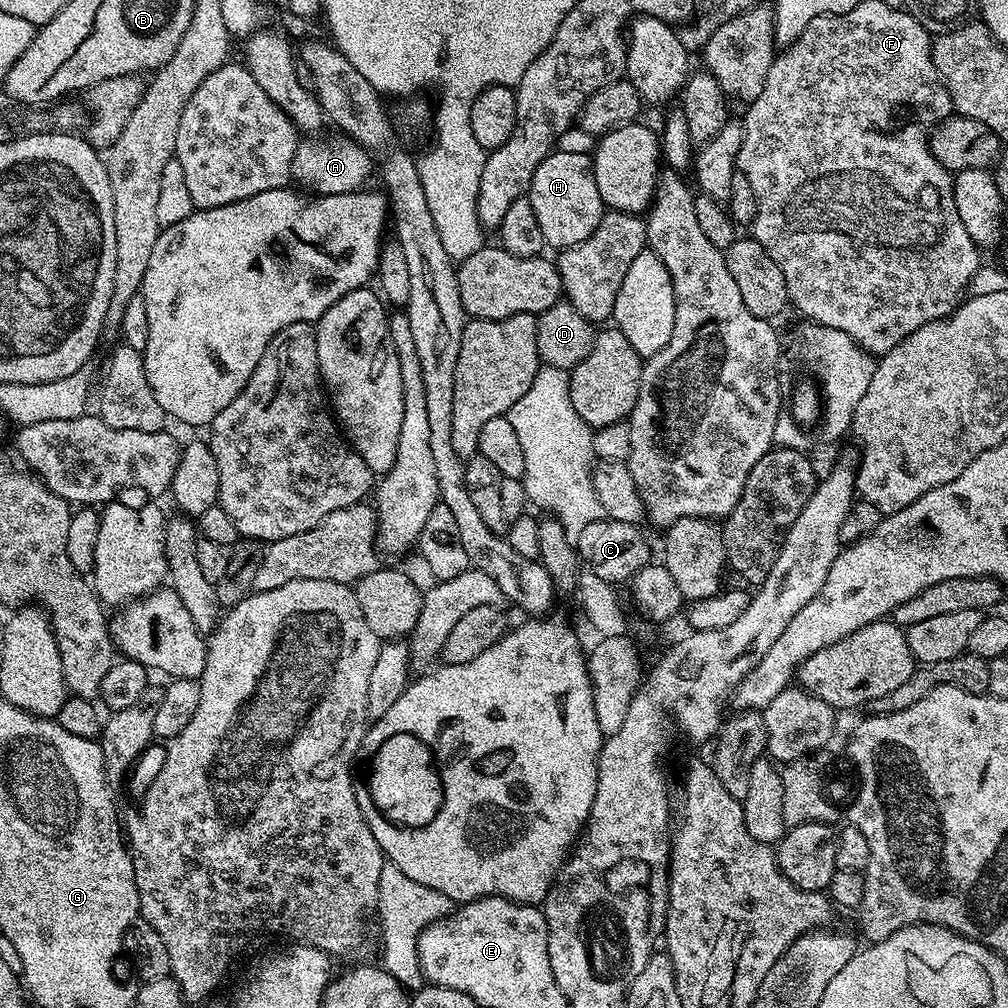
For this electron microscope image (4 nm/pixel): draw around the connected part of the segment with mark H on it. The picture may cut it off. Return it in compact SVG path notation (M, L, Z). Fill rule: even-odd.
M552 151L534 170L534 178L526 193L530 206L538 218L542 238L549 249L563 250L586 242L606 211L594 182L592 158L589 154L566 154Z

